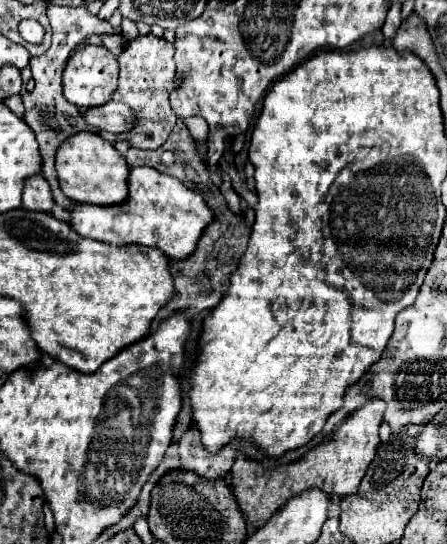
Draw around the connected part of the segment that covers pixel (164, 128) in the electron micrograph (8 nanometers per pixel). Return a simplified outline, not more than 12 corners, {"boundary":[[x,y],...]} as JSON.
{"boundary":[[128,40],[112,102],[136,116],[116,136],[158,150],[178,120],[168,104],[174,42]]}

